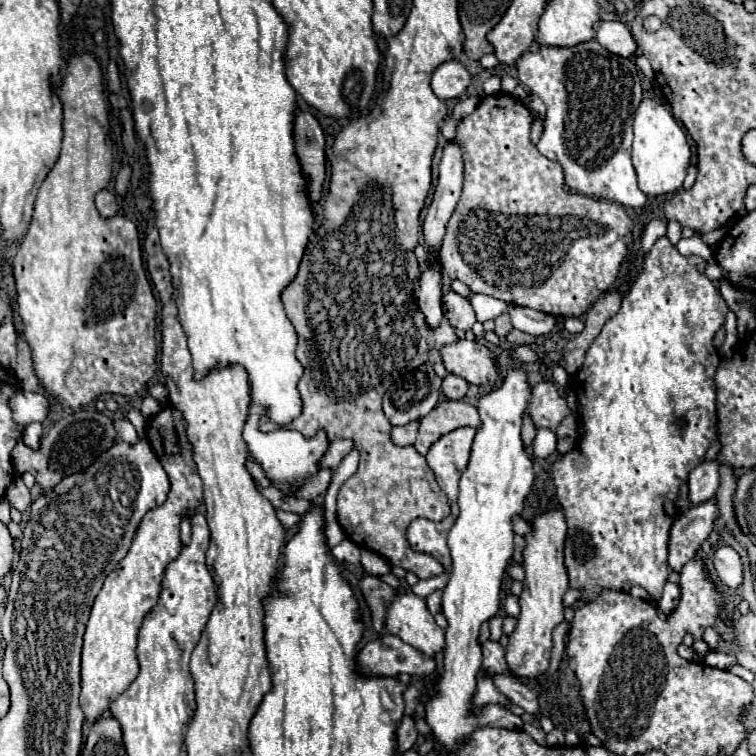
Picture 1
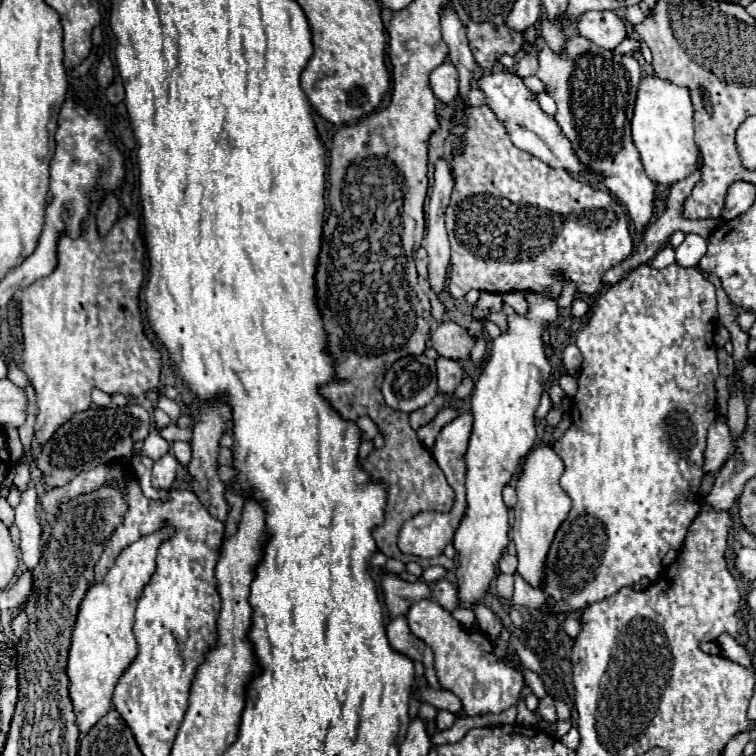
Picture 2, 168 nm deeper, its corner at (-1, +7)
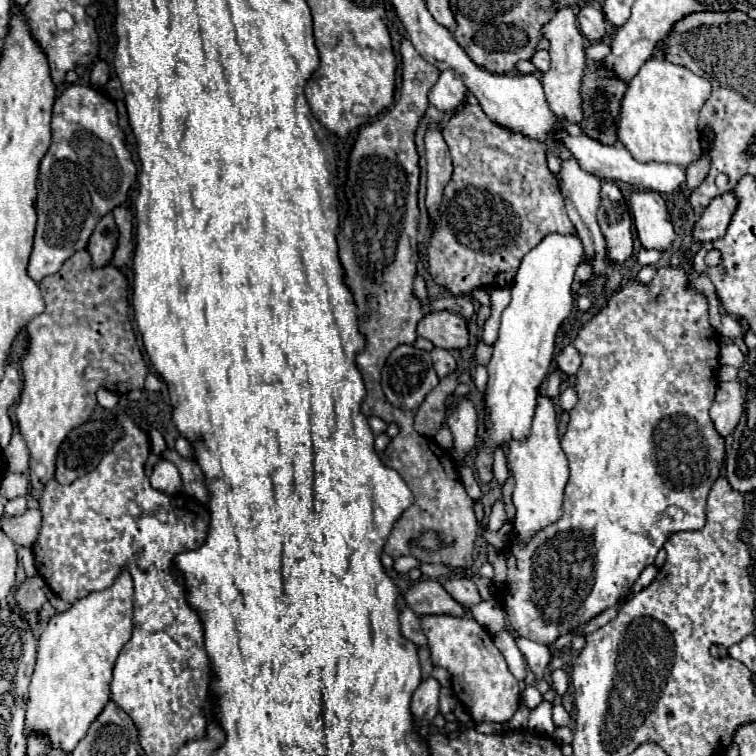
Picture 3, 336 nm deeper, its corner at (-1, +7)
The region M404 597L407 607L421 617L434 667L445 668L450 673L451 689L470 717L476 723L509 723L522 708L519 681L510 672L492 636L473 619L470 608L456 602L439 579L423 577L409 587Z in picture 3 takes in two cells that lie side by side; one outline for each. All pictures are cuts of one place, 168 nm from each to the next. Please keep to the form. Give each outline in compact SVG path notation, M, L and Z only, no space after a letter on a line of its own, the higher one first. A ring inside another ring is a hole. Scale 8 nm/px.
M423 577L418 583L413 583L405 594L407 607L412 608L417 616L451 615L458 618L473 619L469 607L456 602L446 589L443 581Z
M451 615L421 616L421 628L427 639L427 647L434 667L445 668L450 673L451 689L459 703L469 712L476 723L509 723L514 713L522 708L519 681L510 672L504 655L494 644L494 639L474 619L458 618Z

